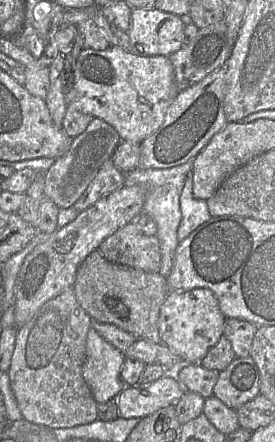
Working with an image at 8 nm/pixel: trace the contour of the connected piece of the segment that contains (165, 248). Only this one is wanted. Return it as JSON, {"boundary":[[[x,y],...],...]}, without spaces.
{"boundary":[[[193,159],[184,164],[168,169],[135,169],[126,174],[125,185],[143,185],[147,187],[147,196],[142,213],[151,216],[157,224],[157,234],[162,253],[160,274],[167,278],[170,274],[176,249],[179,245],[178,228],[182,220],[180,196],[190,170],[193,169]]]}

